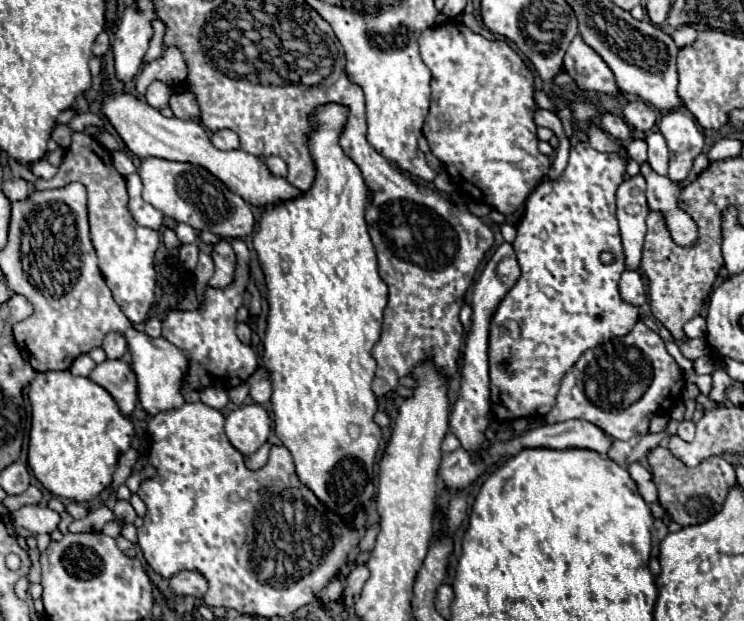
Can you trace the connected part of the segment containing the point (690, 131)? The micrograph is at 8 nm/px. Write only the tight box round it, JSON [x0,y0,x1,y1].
[659,110,705,182]

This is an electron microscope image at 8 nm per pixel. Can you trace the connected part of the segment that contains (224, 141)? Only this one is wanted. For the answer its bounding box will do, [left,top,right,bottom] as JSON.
[211,130,239,150]

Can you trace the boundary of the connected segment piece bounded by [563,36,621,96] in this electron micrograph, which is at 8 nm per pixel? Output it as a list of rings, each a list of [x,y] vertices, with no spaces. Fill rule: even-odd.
[[[575,36],[563,58],[565,72],[577,82],[581,90],[599,92],[607,96],[621,96],[611,68],[593,48],[589,48],[581,36]]]

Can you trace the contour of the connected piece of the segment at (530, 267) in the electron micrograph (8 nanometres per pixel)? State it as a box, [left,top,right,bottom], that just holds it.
[489,142,639,420]

